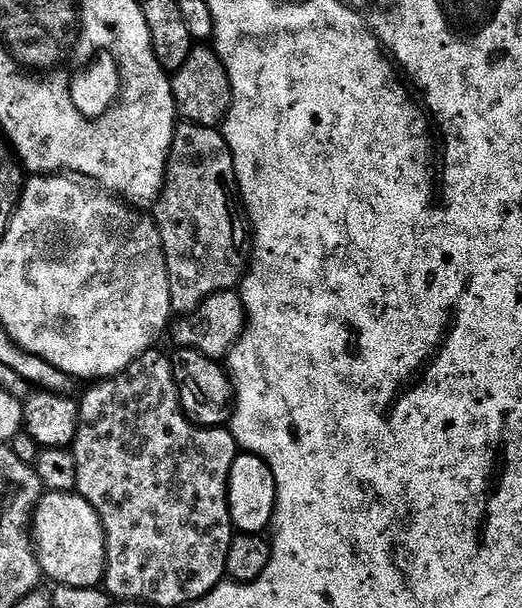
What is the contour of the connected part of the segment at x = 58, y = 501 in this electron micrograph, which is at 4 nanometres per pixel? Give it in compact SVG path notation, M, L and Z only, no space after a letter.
M47 491L36 503L33 512L33 550L39 561L39 570L52 579L52 584L64 587L99 587L107 568L107 535L99 514L82 499L70 491Z

